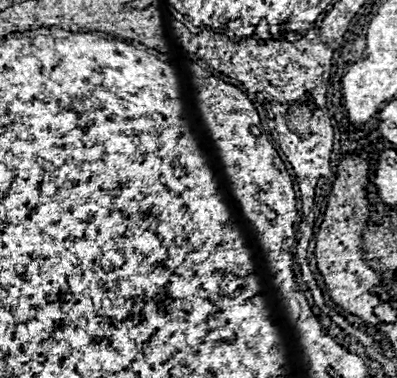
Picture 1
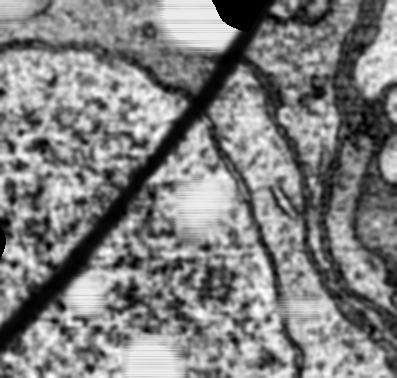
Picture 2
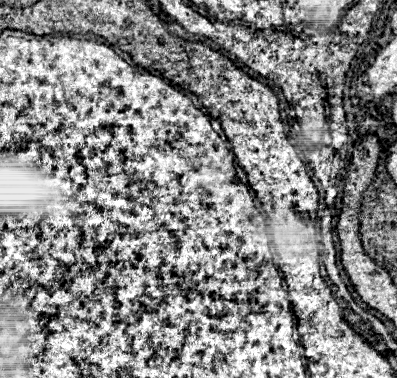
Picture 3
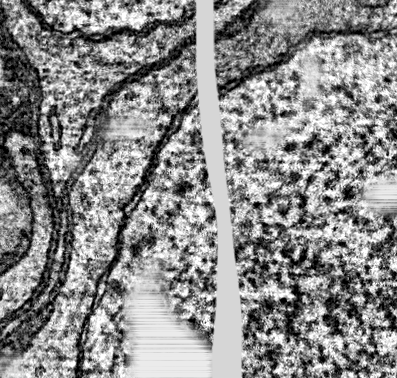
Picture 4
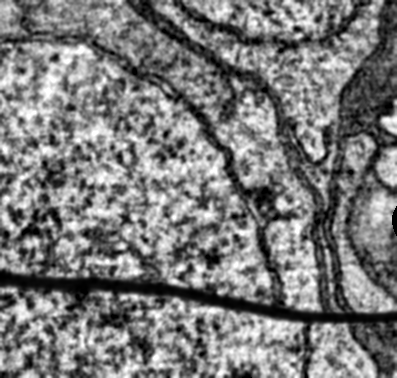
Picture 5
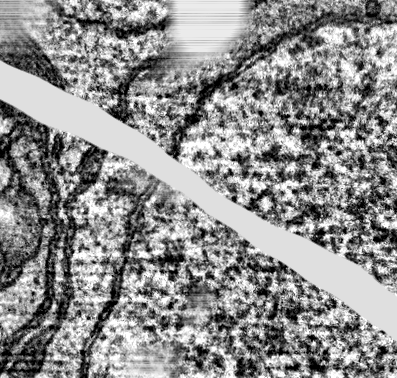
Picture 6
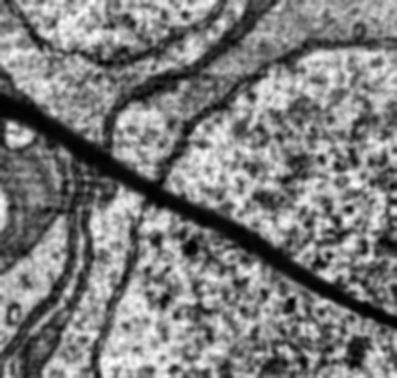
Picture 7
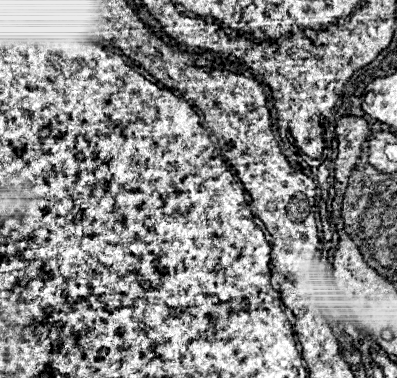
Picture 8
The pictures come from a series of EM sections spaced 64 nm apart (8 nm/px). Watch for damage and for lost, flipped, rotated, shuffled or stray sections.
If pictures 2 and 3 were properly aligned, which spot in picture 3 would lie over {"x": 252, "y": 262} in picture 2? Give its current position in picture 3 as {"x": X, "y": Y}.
{"x": 263, "y": 271}

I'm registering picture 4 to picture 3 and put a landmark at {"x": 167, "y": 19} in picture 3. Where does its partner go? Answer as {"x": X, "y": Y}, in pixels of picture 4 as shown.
{"x": 241, "y": 17}

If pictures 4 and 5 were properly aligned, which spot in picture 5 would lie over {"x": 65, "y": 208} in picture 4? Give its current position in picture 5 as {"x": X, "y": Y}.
{"x": 321, "y": 218}

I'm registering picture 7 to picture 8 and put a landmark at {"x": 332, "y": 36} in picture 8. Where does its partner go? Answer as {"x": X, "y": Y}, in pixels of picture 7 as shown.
{"x": 52, "y": 60}

